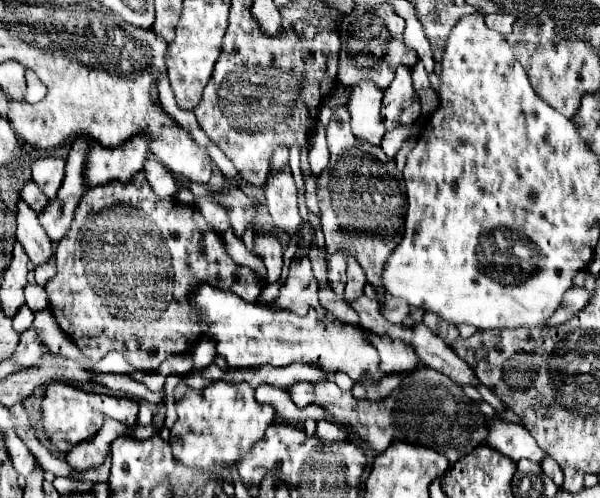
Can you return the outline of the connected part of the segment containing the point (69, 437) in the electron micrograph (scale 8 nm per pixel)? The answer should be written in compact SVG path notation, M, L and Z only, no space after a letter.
M49 383L45 389L45 397L41 399L41 419L45 433L61 453L67 453L77 443L93 437L105 417L113 417L115 421L121 421L125 425L135 425L137 419L137 401L127 397L113 397L113 395L99 395L99 393L87 393L79 387L65 385L65 383Z

